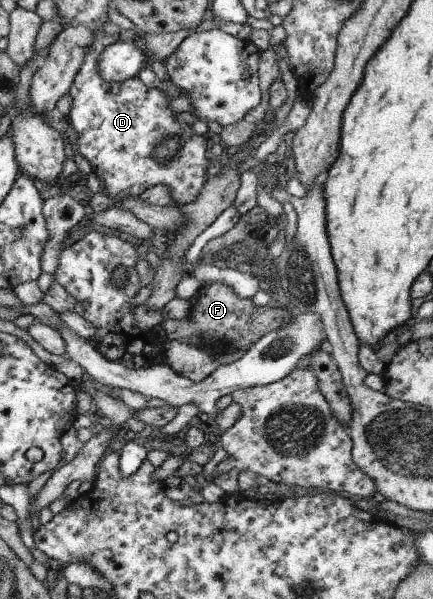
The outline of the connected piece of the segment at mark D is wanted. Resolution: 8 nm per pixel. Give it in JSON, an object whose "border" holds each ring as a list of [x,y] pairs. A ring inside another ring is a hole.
{"border":[[[96,45],[89,48],[74,77],[76,84],[68,91],[73,102],[67,119],[77,137],[75,140],[77,152],[91,165],[92,172],[104,183],[106,194],[113,203],[119,203],[125,195],[140,196],[154,185],[165,185],[170,190],[176,206],[191,203],[206,182],[208,137],[197,136],[191,125],[179,122],[175,112],[169,107],[169,96],[157,88],[147,88],[137,77],[118,82],[102,80],[98,72],[98,49]],[[175,138],[176,153],[165,164],[156,161],[154,149],[164,141]]]}

